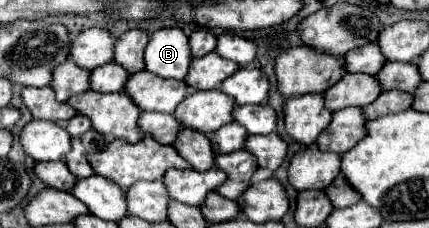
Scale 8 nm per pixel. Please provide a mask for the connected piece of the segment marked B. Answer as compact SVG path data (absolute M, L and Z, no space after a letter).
M161 28L151 34L145 50L145 68L163 78L183 80L191 64L189 36L181 28Z

